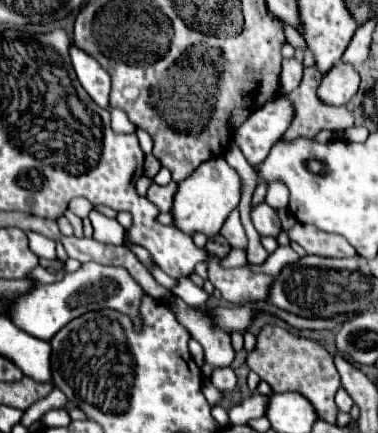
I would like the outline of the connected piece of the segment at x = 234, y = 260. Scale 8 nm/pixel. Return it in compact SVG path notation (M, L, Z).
M232 248L229 255L222 259L220 264L224 268L233 268L245 265L247 262L246 253L242 249Z

